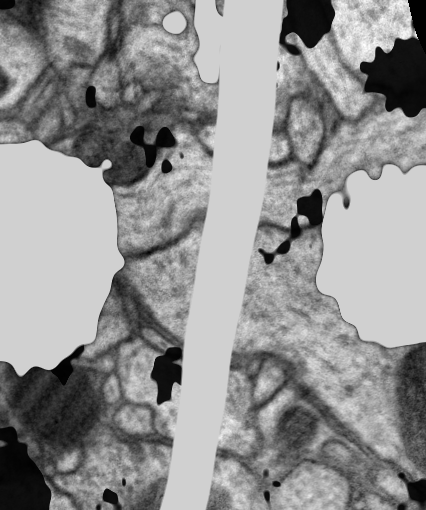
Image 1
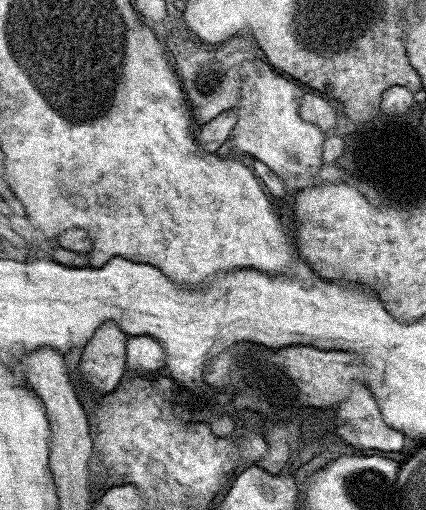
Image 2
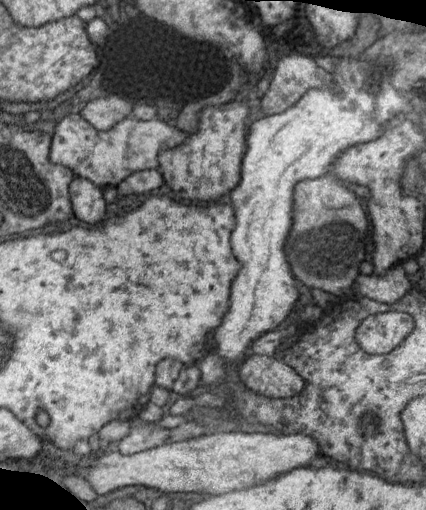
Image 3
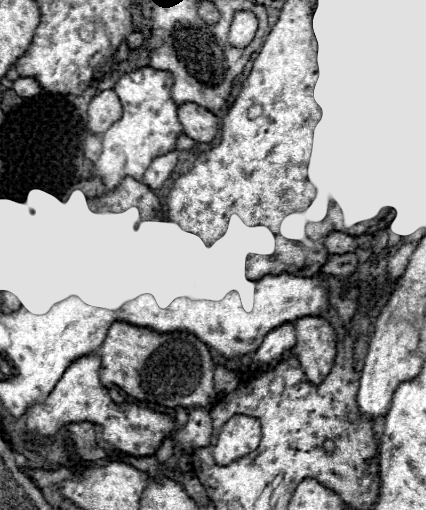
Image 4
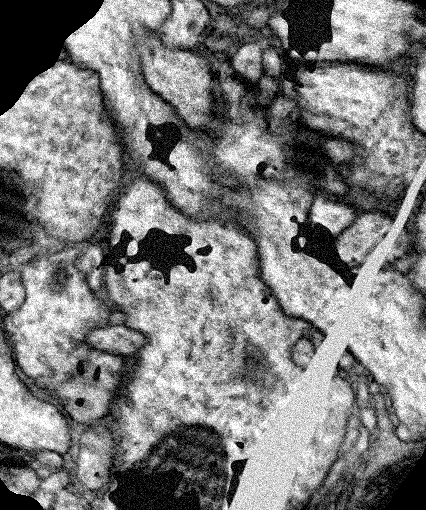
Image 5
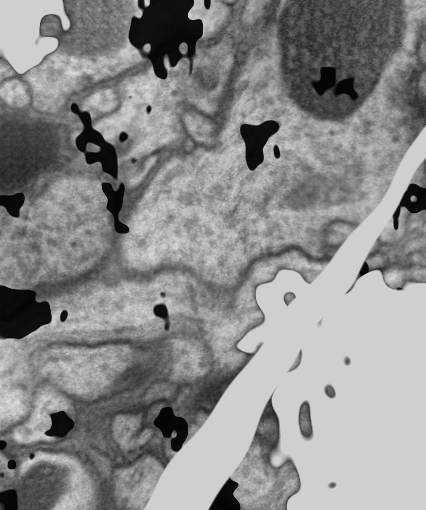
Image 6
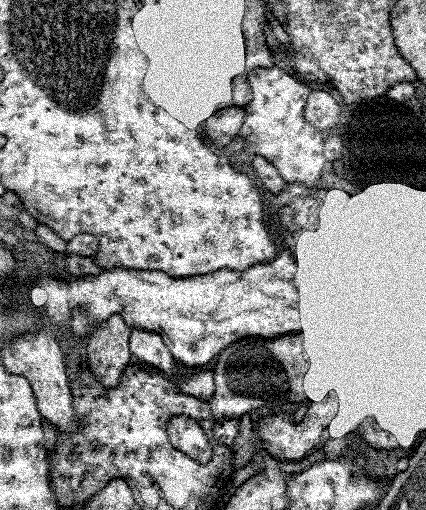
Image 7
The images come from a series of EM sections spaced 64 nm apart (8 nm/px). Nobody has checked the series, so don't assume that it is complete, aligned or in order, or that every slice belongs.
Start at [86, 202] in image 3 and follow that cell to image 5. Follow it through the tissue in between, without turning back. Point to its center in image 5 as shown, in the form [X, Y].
[120, 340]

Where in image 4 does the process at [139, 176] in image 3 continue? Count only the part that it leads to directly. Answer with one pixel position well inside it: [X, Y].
[158, 173]

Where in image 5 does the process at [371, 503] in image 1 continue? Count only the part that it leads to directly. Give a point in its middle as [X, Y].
[72, 509]

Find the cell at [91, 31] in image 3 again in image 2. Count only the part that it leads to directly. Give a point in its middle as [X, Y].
[397, 100]

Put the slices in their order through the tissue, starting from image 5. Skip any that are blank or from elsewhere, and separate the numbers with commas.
5, 6, 2, 1, 7, 4, 3

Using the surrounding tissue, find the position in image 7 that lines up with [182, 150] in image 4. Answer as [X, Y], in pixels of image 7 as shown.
[243, 150]

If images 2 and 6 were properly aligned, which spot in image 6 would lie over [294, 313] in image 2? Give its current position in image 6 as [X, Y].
[125, 310]

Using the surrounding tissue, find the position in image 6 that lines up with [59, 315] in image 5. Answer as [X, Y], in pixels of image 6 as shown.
[154, 116]

